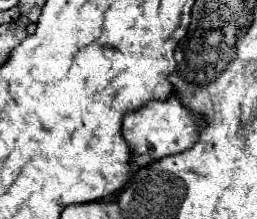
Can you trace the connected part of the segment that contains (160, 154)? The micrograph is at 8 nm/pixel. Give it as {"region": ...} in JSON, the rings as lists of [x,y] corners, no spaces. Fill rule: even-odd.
{"region":[[[170,96],[164,102],[154,100],[152,104],[148,104],[148,108],[130,112],[122,120],[122,136],[128,144],[128,148],[132,148],[132,156],[148,154],[156,160],[164,158],[164,156],[172,156],[172,154],[180,154],[182,150],[188,150],[196,142],[200,128],[202,128],[200,120],[196,116],[188,114],[188,108],[184,108],[176,96]]]}

